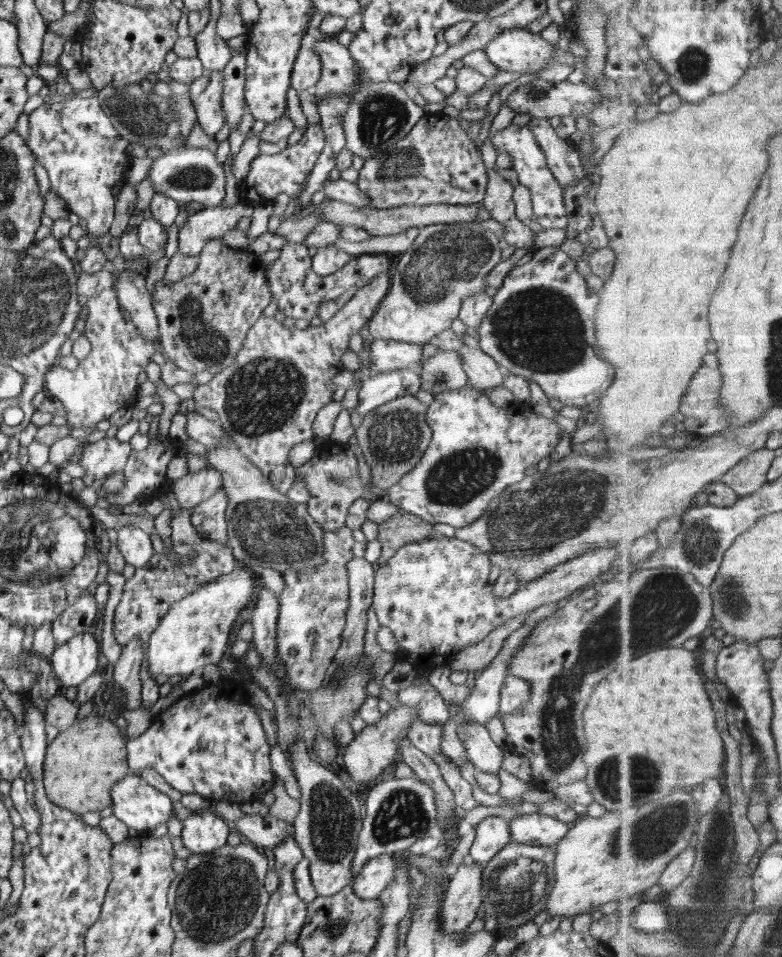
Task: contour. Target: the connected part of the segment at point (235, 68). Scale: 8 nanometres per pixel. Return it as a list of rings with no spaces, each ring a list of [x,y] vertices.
[[[232,50],[230,62],[223,68],[224,89],[222,89],[223,111],[230,129],[234,130],[245,112],[245,68],[247,56]]]

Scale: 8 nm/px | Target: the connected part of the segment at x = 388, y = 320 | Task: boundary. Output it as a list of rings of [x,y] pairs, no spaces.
[[[476,220],[421,227],[412,245],[404,253],[395,256],[389,290],[367,323],[368,334],[374,339],[408,342],[418,346],[430,343],[431,338],[451,328],[451,323],[459,317],[461,303],[466,297],[482,293],[486,275],[501,261],[501,245],[501,238]]]

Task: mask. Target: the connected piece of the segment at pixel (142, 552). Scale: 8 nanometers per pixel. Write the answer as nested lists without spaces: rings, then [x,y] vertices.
[[[124,525],[117,533],[117,547],[125,558],[125,564],[136,569],[146,566],[154,554],[150,535],[132,525]]]

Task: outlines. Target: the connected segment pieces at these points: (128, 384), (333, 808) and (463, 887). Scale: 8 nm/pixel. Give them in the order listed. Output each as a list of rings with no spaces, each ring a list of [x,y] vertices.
[[[108,267],[90,274],[78,272],[78,295],[86,297],[88,315],[84,334],[91,345],[91,352],[79,360],[76,370],[67,370],[56,364],[46,372],[46,392],[57,398],[65,409],[66,426],[70,428],[96,428],[99,422],[109,420],[120,408],[132,407],[138,391],[136,378],[150,363],[150,355],[156,353],[156,346],[146,342],[140,330],[130,320],[130,314],[120,306],[113,290],[113,273]]]
[[[304,739],[291,748],[292,771],[300,787],[300,812],[294,819],[294,841],[309,861],[309,873],[318,896],[330,897],[351,884],[351,864],[363,826],[362,806],[355,793],[330,770],[310,760]]]
[[[475,863],[471,866],[458,866],[451,873],[448,887],[442,896],[438,919],[443,933],[459,933],[477,918],[481,906],[483,867]]]

